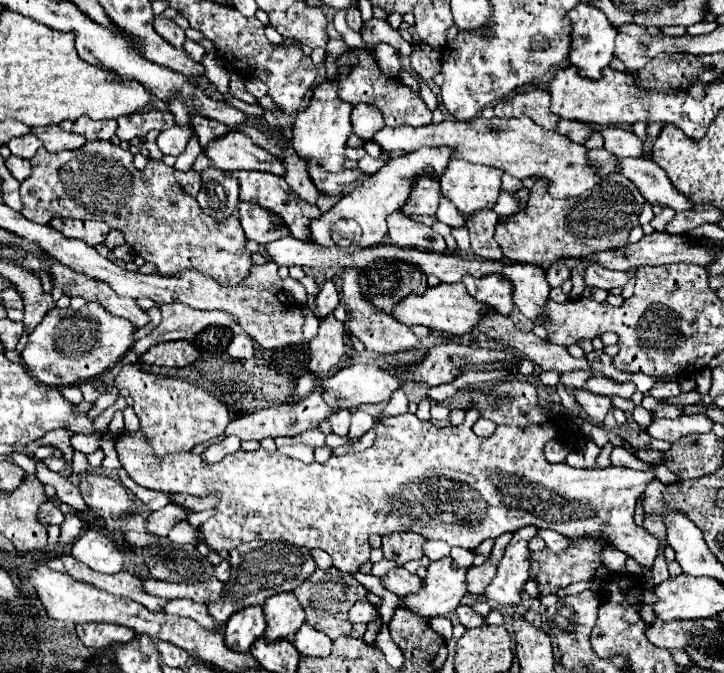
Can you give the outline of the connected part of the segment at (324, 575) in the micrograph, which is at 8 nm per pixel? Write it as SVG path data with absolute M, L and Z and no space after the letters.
M336 567L322 571L316 569L316 573L304 581L300 587L296 587L294 591L298 595L300 605L306 611L306 623L312 625L316 631L326 633L332 641L344 635L350 635L352 625L348 623L348 609L358 601L358 599L366 599L366 587L362 583L358 583L350 573L342 573Z

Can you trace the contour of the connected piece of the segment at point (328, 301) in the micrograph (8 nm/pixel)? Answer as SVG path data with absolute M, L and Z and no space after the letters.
M326 279L326 281L322 283L320 293L316 295L316 309L318 309L318 315L320 315L320 317L330 315L330 313L336 309L338 301L340 301L340 297L338 297L336 285L334 285L330 279Z

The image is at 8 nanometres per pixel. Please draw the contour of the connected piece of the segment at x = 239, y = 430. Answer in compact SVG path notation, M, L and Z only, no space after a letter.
M316 389L312 391L308 397L296 401L296 403L286 403L286 405L274 405L274 407L268 407L268 409L260 409L260 411L254 411L254 413L244 413L236 419L232 419L226 427L226 435L236 435L240 437L242 441L244 439L256 439L256 441L262 441L266 437L296 437L312 427L318 425L320 419L324 417L330 417L332 415L332 409L324 403L322 399L322 391Z

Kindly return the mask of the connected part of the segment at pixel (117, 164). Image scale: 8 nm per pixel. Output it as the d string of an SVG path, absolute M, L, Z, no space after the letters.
M92 141L76 151L60 151L50 153L44 147L36 151L32 161L32 175L22 183L20 195L24 203L22 215L34 223L50 223L54 217L74 217L74 219L98 219L106 221L110 229L118 229L124 233L126 243L134 249L135 254L158 267L160 275L176 275L182 269L196 269L204 275L210 275L220 285L240 285L252 267L250 251L246 249L244 231L236 217L226 217L224 221L216 221L204 215L198 207L198 201L184 193L184 189L176 183L174 169L164 165L162 161L150 159L144 169L134 169L132 153L124 151L110 141Z

